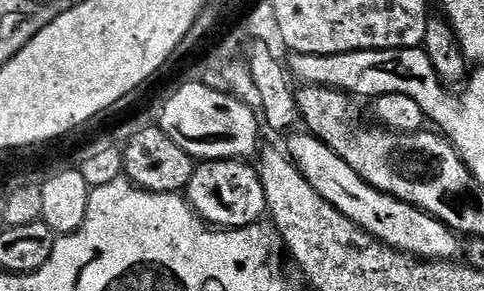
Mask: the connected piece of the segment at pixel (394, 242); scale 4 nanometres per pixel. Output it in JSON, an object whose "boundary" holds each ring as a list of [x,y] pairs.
{"boundary":[[[301,133],[294,134],[287,140],[286,146],[284,145],[285,153],[290,155],[291,162],[306,177],[308,184],[312,184],[312,188],[316,188],[316,192],[320,192],[320,196],[324,196],[328,204],[348,216],[348,220],[352,220],[385,246],[401,250],[403,254],[412,254],[423,260],[454,260],[459,257],[459,235],[439,218],[369,186],[337,152],[328,148],[328,144],[324,144],[315,134]]]}

